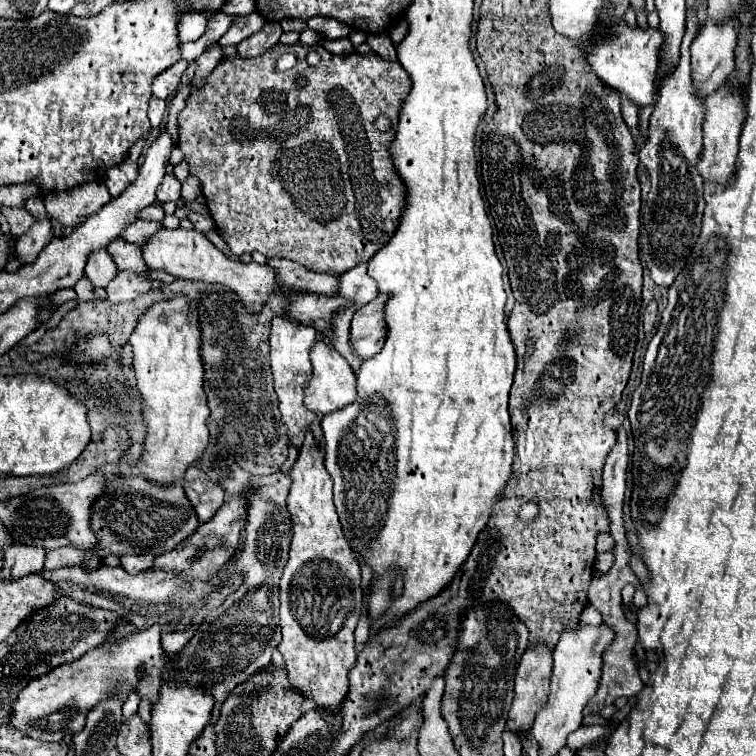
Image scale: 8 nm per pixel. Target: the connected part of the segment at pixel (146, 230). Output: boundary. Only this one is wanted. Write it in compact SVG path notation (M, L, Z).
M134 221L132 225L128 225L124 231L122 231L122 239L134 243L134 245L142 245L146 243L146 239L150 239L150 235L154 235L154 231L160 231L164 225L162 223L156 223L156 221Z

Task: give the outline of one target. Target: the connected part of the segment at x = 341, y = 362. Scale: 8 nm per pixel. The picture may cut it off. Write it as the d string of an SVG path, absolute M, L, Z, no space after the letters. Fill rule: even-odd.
M316 341L312 351L310 351L310 359L312 359L312 367L314 367L314 375L312 381L306 387L306 397L304 397L304 405L318 413L318 415L328 415L332 411L340 411L344 407L348 407L350 403L356 401L358 393L356 393L356 375L352 371L352 367L348 365L348 361L330 345Z

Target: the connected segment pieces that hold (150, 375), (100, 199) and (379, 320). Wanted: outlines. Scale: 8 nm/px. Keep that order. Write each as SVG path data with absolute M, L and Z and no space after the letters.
M182 297L160 301L140 317L136 331L130 337L130 345L134 349L134 371L146 425L146 437L136 469L144 479L166 487L172 481L180 481L208 445L206 419L210 411L202 389L204 367L200 361L198 315L190 311Z
M84 183L70 191L50 193L44 197L48 215L64 227L78 227L88 215L94 215L108 201L110 193L104 183Z
M378 293L374 301L362 305L354 313L350 341L352 341L356 355L362 359L374 357L384 347L384 341L388 335L388 327L384 321L386 299L390 299L390 295Z

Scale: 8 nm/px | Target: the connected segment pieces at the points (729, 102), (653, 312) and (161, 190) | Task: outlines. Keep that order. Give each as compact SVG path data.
M734 83L734 95L726 95L726 91L722 91L722 87L718 87L718 91L714 91L706 97L706 119L702 125L704 151L698 161L698 169L704 179L712 179L718 183L728 181L728 177L732 175L734 165L736 165L738 137L740 137L744 119L746 119L746 101L744 101L744 91L742 91L742 87L738 87L738 83Z
M652 299L648 303L648 307L644 309L644 315L642 315L642 321L644 321L644 331L650 333L654 329L654 321L656 321L656 315L658 315L658 307L656 307L656 301Z
M166 175L162 179L162 183L158 185L158 191L156 191L156 197L160 203L166 203L166 201L178 201L180 199L180 187L182 183L174 177L174 175Z

